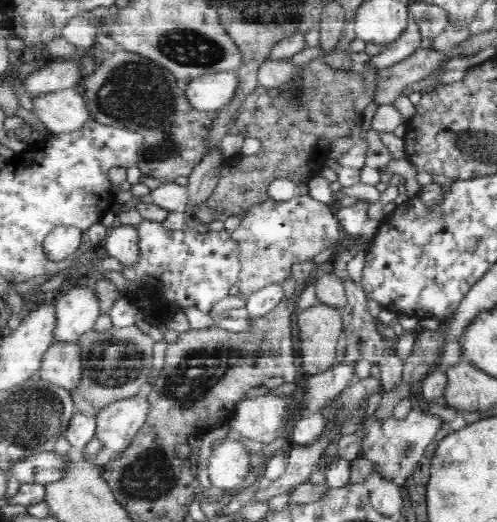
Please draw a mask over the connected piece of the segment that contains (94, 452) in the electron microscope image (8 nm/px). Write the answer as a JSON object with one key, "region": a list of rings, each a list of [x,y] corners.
{"region":[[[146,390],[135,397],[121,399],[106,405],[96,415],[96,437],[84,447],[82,455],[92,465],[104,466],[112,459],[117,458],[131,445],[133,437],[145,423],[150,403],[146,398]]]}

